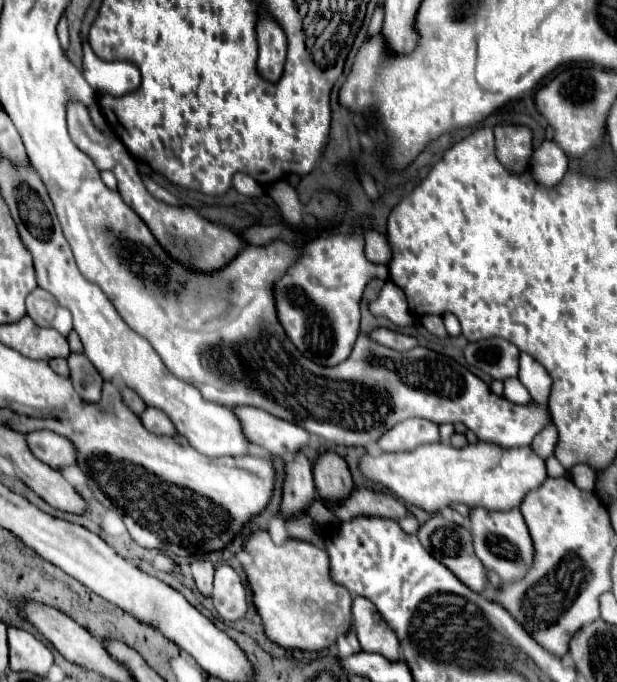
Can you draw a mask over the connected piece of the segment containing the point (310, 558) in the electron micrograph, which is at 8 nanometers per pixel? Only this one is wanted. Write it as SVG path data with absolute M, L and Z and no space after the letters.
M264 530L254 532L244 546L254 558L252 564L246 566L246 578L270 640L282 648L318 652L350 632L352 596L330 578L330 560L322 548L294 538L276 546Z

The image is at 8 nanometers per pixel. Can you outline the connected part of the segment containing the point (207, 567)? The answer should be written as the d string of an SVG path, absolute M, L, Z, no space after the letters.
M196 560L196 562L192 562L192 574L194 574L194 582L196 582L196 588L200 590L200 594L210 596L212 580L214 580L214 566L206 560Z

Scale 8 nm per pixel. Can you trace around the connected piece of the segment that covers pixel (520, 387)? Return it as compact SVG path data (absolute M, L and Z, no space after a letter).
M508 378L504 382L504 396L514 404L528 404L530 402L530 394L518 378Z

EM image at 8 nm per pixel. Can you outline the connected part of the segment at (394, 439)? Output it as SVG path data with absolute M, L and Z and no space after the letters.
M408 418L388 430L378 440L378 446L382 452L410 452L422 444L434 442L440 442L438 424L424 418Z

